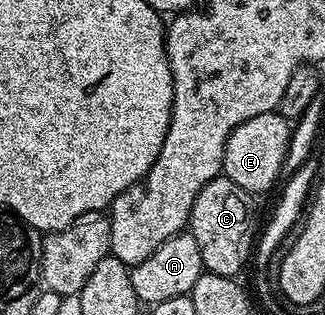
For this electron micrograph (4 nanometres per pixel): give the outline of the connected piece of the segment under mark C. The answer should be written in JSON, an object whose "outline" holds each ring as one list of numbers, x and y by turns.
{"outline":[[217,177,211,179,194,197,192,212,188,218,187,230,191,231,198,250,202,253,204,269,210,275,239,276,239,271,253,258,254,244,258,239,256,229,257,200,242,185]]}

